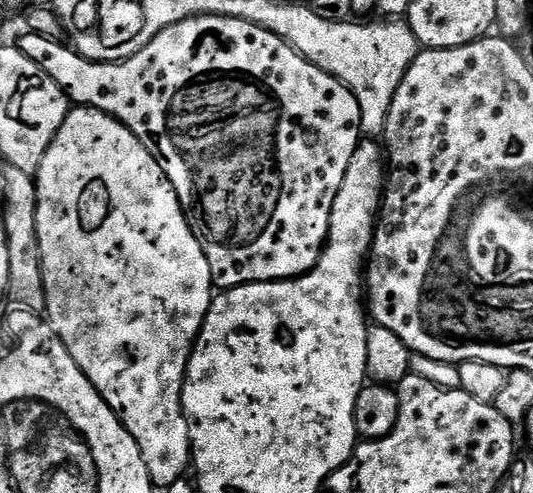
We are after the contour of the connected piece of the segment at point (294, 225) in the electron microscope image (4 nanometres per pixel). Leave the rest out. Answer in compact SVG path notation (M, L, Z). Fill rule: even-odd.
M193 16L176 22L175 25L161 30L160 34L156 34L148 42L148 46L144 46L136 54L114 63L89 60L69 43L42 37L38 33L27 31L25 35L16 40L16 47L29 60L36 62L36 66L40 66L40 70L44 70L44 74L48 74L48 78L56 82L56 86L60 86L71 105L95 108L116 118L124 126L128 126L132 134L136 134L136 138L144 142L156 162L160 162L168 182L172 182L172 190L176 190L176 198L186 219L190 221L190 228L208 258L215 289L225 290L273 280L293 280L296 276L305 276L318 265L318 259L322 257L322 250L326 247L326 238L330 234L332 202L336 202L336 194L340 194L340 186L344 186L348 162L352 162L352 154L356 154L364 136L360 122L360 102L356 102L356 94L352 94L348 86L341 84L332 74L320 70L320 66L305 60L291 44L284 42L276 34L247 20L231 16Z

